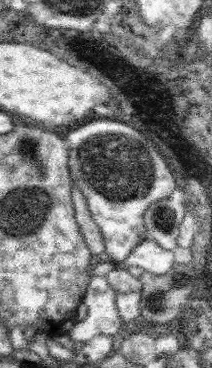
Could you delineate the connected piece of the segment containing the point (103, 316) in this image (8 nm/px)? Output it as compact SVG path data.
M94 275L82 296L82 302L88 308L84 320L76 321L69 337L75 341L87 343L98 335L114 336L124 324L116 307L116 293L107 278Z

